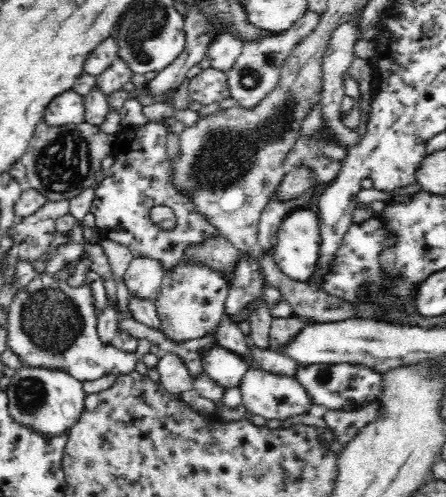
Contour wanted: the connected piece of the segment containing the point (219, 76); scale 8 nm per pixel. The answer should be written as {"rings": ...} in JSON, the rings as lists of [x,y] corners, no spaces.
{"rings":[[[220,69],[201,70],[201,72],[189,79],[187,83],[188,95],[193,101],[202,105],[209,105],[215,101],[231,97],[231,90],[228,86],[228,72]]]}

